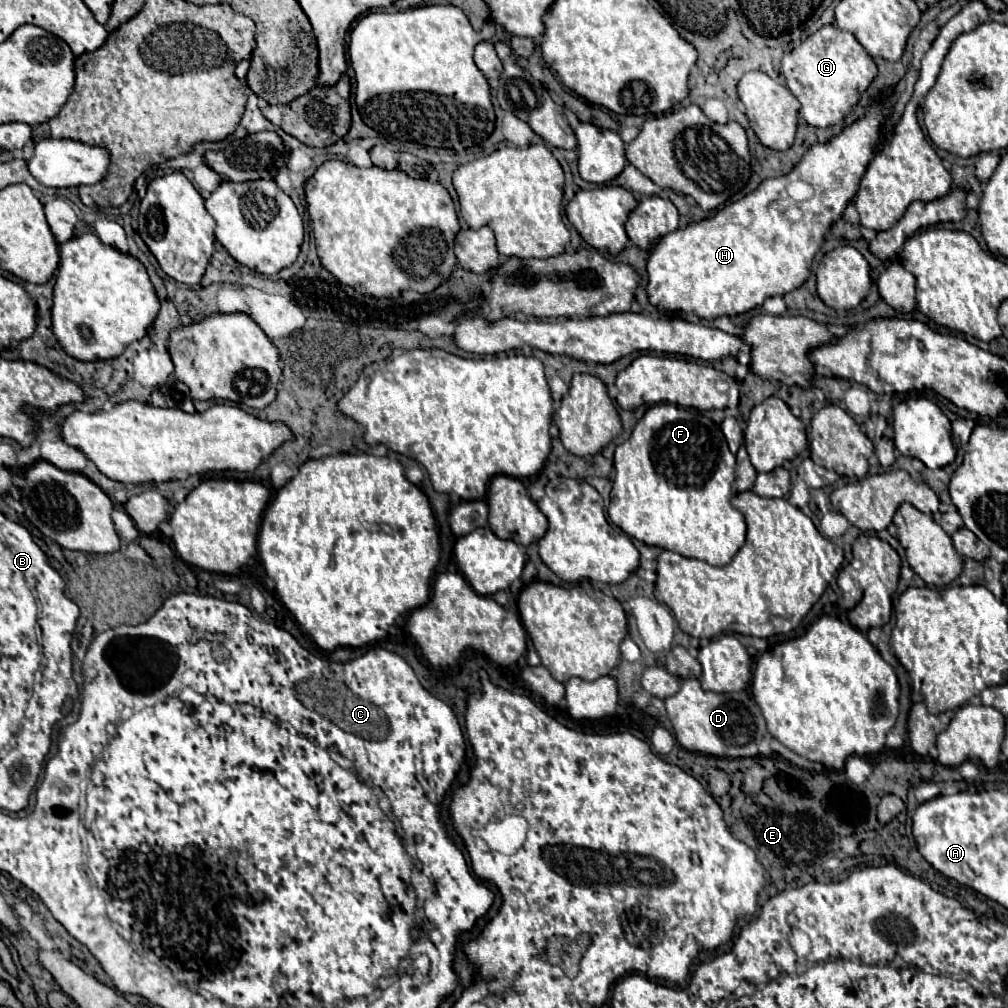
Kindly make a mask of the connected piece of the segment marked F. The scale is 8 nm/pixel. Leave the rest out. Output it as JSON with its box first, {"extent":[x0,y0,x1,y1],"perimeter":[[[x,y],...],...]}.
{"extent":[609,402,745,566],"perimeter":[[[664,402],[657,403],[651,406],[645,412],[645,416],[637,422],[637,426],[633,428],[631,438],[615,448],[615,480],[612,482],[612,490],[610,493],[609,518],[625,534],[629,534],[629,536],[633,536],[633,538],[637,538],[637,540],[641,540],[641,542],[645,542],[649,546],[659,546],[659,548],[677,552],[677,554],[687,556],[687,558],[697,558],[697,560],[709,562],[713,566],[725,566],[725,564],[729,564],[733,560],[733,556],[745,544],[745,518],[743,518],[743,514],[737,508],[731,506],[731,486],[735,482],[733,466],[735,466],[735,458],[733,458],[731,450],[727,448],[727,440],[725,440],[721,428],[713,420],[709,420],[707,416],[703,416],[699,410],[693,410],[693,408],[683,408]]]}

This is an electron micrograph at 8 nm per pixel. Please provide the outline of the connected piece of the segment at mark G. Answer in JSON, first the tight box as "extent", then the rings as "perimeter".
{"extent":[781,24,877,128],"perimeter":[[[829,24],[803,40],[793,52],[785,54],[781,72],[787,78],[787,88],[801,102],[799,114],[803,120],[811,126],[829,128],[841,124],[859,104],[861,96],[877,76],[877,66],[851,32]]]}

